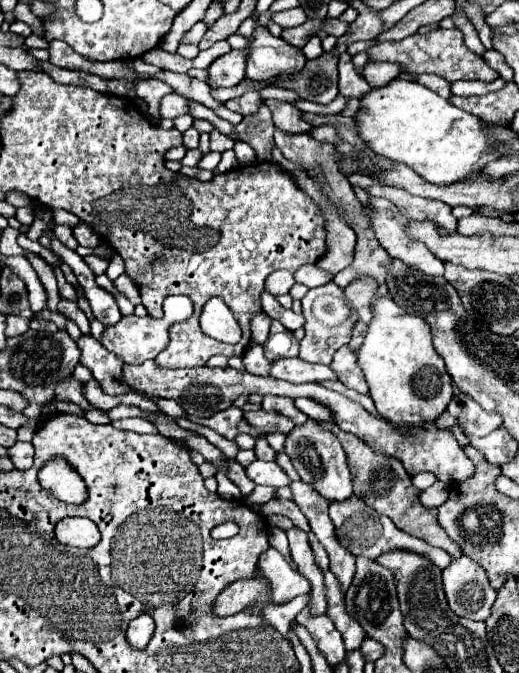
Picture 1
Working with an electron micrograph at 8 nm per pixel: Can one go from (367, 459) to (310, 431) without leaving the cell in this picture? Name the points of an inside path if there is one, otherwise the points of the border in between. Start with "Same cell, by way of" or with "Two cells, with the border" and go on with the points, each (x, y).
Two cells, with the border (319, 422), (324, 429), (330, 430), (336, 435), (346, 452), (348, 465), (352, 472), (355, 496)

